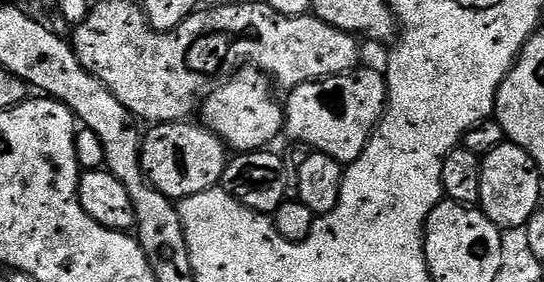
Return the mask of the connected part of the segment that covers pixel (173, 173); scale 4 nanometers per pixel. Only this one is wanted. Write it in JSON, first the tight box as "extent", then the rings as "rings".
{"extent":[139,122,229,202],"rings":[[[195,122],[148,127],[143,137],[143,148],[139,152],[141,166],[149,183],[176,202],[216,187],[223,179],[229,159],[229,149],[216,132],[202,123],[191,123]]]}

